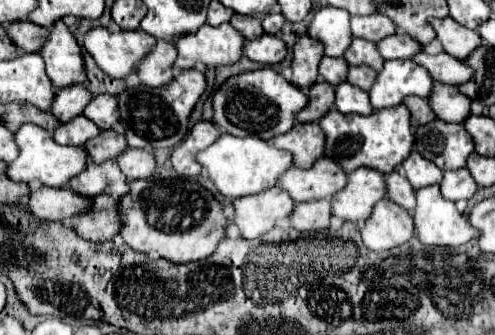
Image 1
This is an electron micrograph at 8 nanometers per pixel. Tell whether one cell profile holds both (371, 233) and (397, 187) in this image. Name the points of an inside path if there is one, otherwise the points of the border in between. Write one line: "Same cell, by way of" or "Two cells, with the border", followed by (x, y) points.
Two cells, with the border (387, 197), (412, 214)

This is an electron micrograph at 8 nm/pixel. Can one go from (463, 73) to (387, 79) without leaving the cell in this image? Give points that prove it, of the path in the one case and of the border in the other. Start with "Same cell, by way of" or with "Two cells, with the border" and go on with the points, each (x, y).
Two cells, with the border (413, 59), (415, 60), (415, 63), (421, 64), (424, 68), (426, 68), (428, 72), (430, 72), (432, 78), (435, 80), (435, 83)

